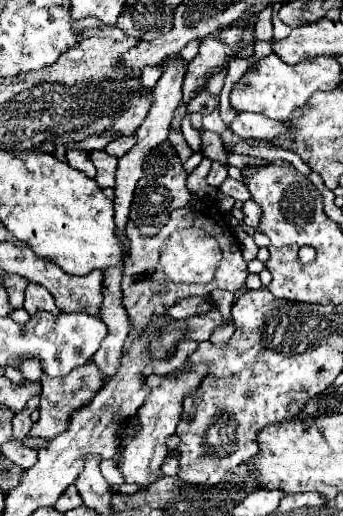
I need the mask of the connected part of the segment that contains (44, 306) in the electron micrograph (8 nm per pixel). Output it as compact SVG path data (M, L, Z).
M28 284L26 288L26 300L24 300L24 308L30 316L38 314L38 312L52 312L52 314L58 314L60 308L56 306L52 294L42 288L42 284Z

